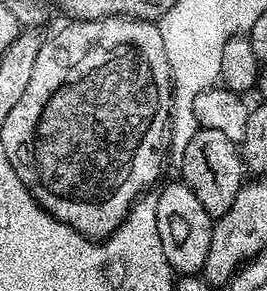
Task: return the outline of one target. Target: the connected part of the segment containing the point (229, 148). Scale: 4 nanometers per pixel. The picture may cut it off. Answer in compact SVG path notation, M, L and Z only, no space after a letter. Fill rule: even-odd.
M198 128L196 135L192 135L188 147L184 147L184 155L180 159L182 174L180 180L186 185L196 199L208 211L211 219L217 219L232 207L236 195L242 190L244 184L244 164L239 146L221 131Z

